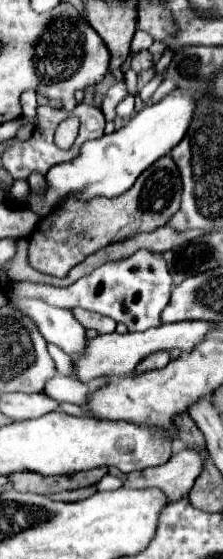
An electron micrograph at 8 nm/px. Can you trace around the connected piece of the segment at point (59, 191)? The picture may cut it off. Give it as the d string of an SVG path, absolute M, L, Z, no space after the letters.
M177 88L169 96L165 96L161 102L143 108L121 130L117 130L113 134L105 134L99 140L85 142L79 158L75 158L73 162L57 164L47 172L45 198L31 194L29 208L33 212L37 212L37 216L41 218L41 216L47 216L57 204L61 204L67 194L73 194L81 200L89 200L93 196L113 198L113 196L127 192L145 168L149 168L161 156L167 156L183 140L183 136L193 120L193 114L197 108L195 104L197 104L195 90Z

